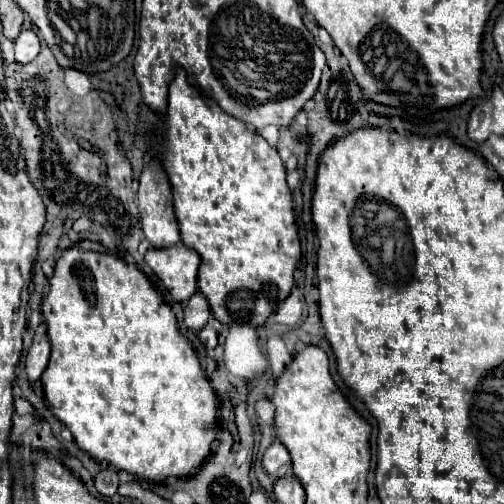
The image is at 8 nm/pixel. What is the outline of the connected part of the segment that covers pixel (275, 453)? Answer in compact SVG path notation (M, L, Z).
M278 438L266 450L266 454L262 458L262 464L264 464L264 468L266 468L266 472L270 474L272 480L278 480L278 478L282 478L286 474L292 474L290 454L288 454L288 450L284 448L284 444Z

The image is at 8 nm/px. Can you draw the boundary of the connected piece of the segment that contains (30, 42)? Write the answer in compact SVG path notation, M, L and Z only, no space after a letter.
M24 30L14 40L14 50L16 50L16 62L28 64L28 62L32 62L38 56L40 40L38 40L38 36L32 30Z

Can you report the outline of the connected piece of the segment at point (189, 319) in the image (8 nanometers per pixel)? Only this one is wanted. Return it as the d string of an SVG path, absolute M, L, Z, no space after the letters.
M196 292L196 294L186 302L184 314L186 314L184 322L186 322L186 326L192 328L192 330L200 330L202 326L206 326L208 320L210 320L210 316L212 316L212 314L210 314L210 306L208 306L206 298L200 296L200 292Z

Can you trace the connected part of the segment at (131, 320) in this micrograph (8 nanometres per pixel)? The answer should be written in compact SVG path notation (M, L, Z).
M80 242L62 252L60 260L56 262L54 276L50 278L50 290L42 300L42 314L46 318L48 338L52 342L50 362L42 374L42 386L44 386L48 408L62 424L66 424L70 428L76 444L84 452L88 452L98 464L108 462L116 470L122 470L126 474L132 474L136 478L142 478L146 482L156 482L156 484L164 482L170 476L188 478L188 476L192 476L192 472L198 472L202 462L212 454L212 446L218 440L218 426L214 426L214 424L220 422L220 412L218 412L220 396L216 394L212 384L208 384L208 378L200 366L200 360L198 360L194 348L180 334L172 308L163 300L155 285L135 265L128 266L120 258L92 252L86 246L90 246L90 242Z

